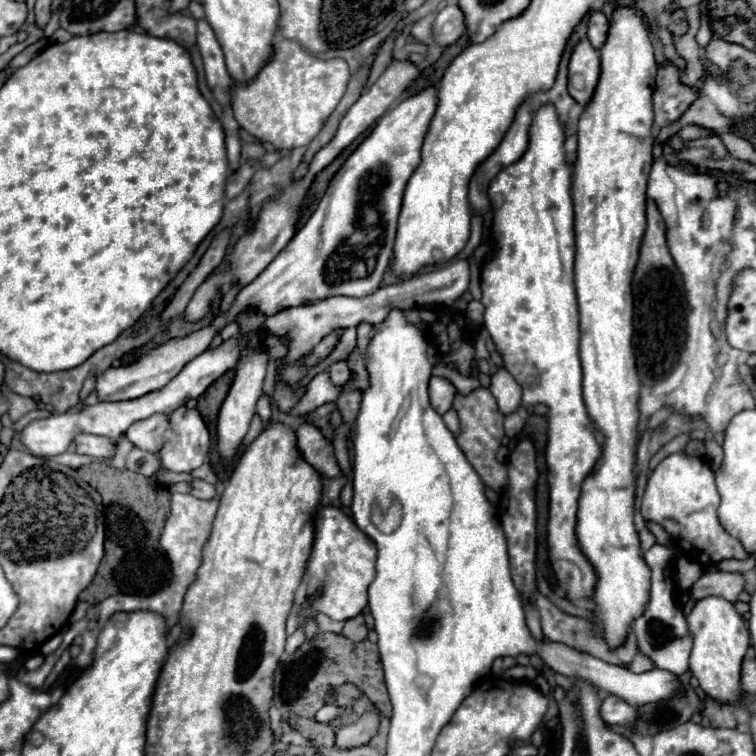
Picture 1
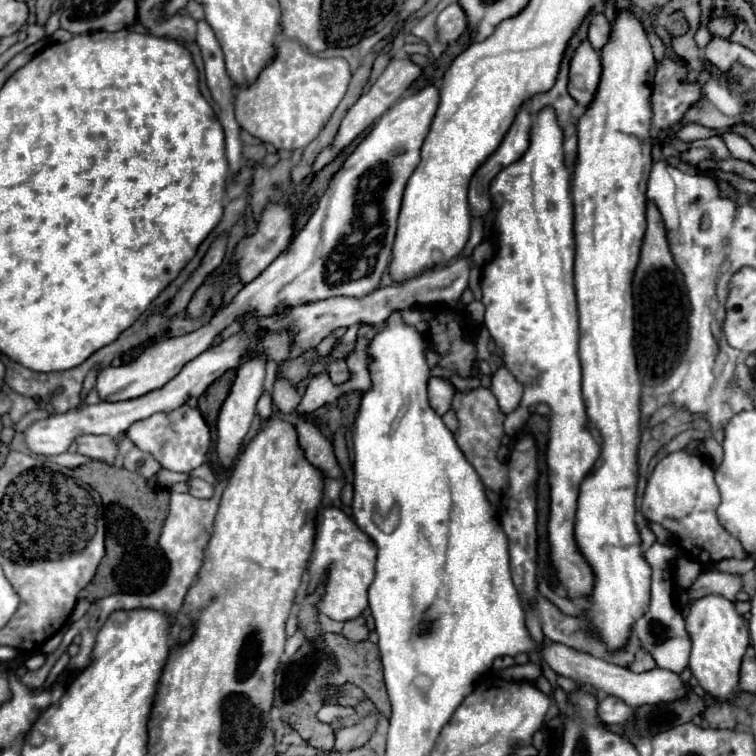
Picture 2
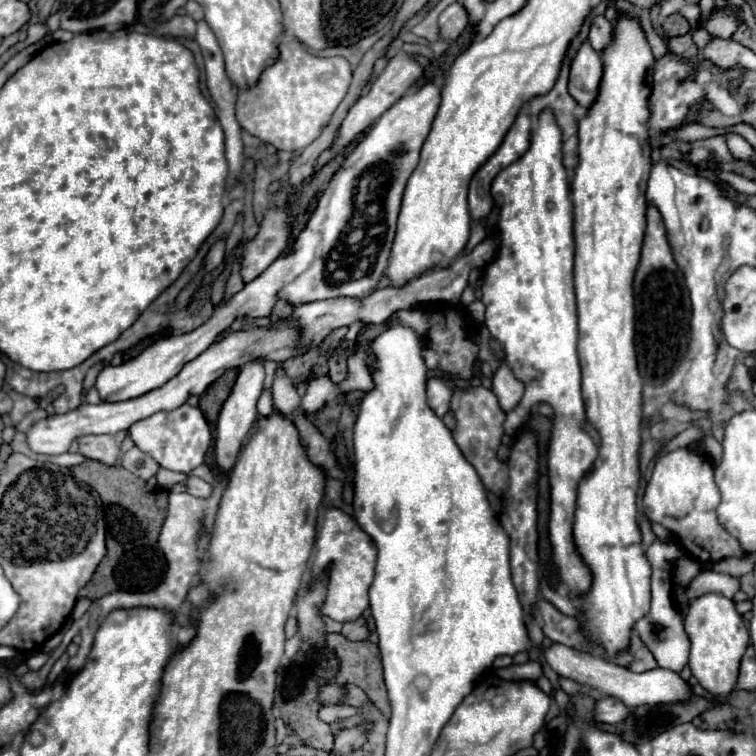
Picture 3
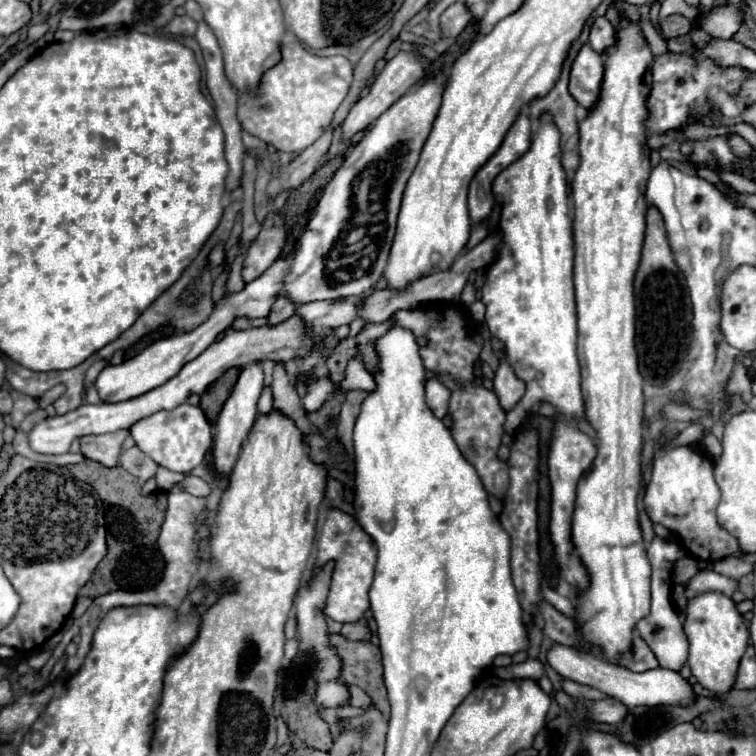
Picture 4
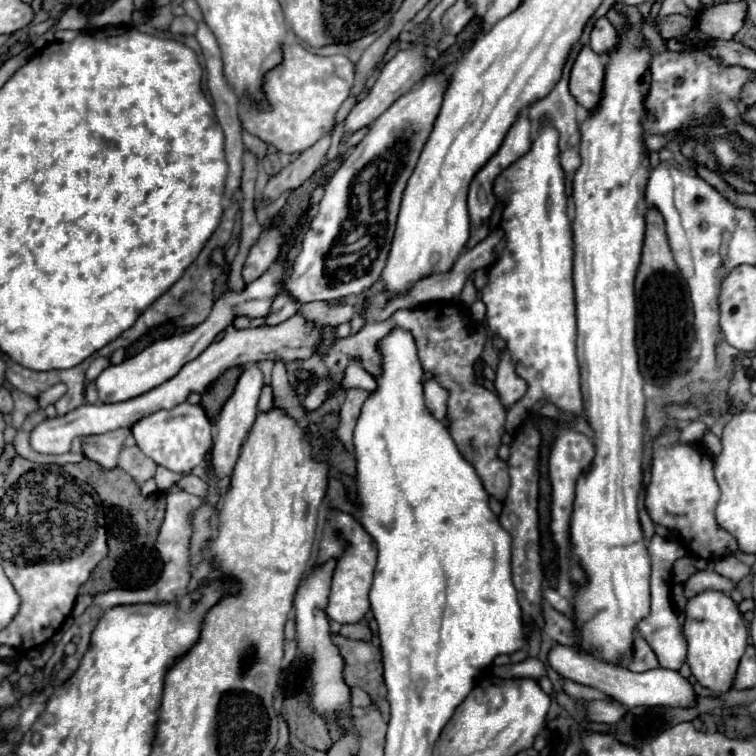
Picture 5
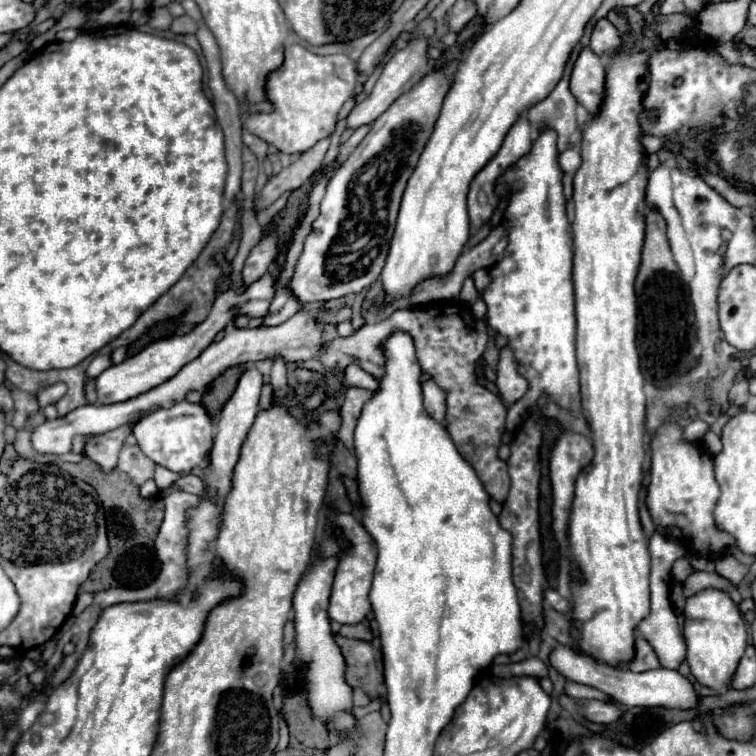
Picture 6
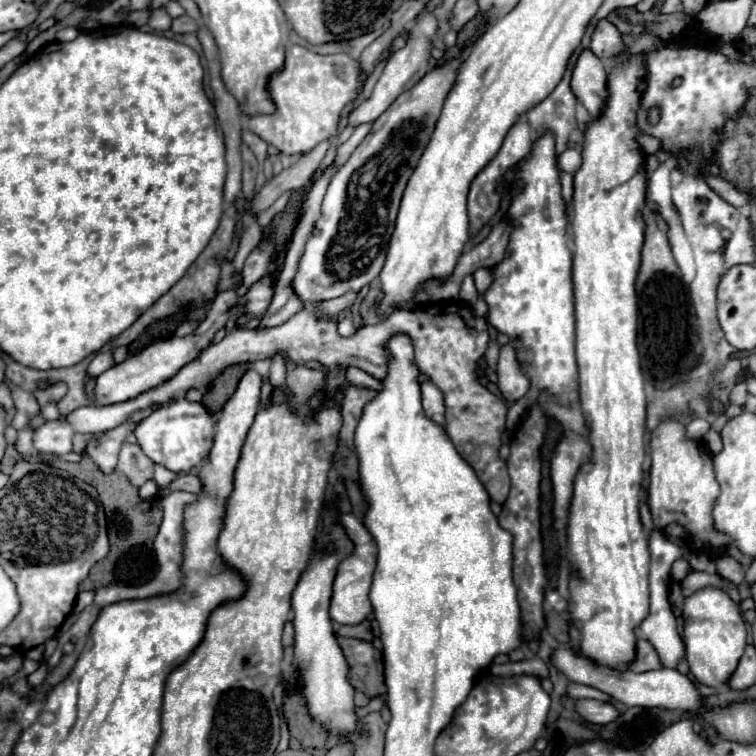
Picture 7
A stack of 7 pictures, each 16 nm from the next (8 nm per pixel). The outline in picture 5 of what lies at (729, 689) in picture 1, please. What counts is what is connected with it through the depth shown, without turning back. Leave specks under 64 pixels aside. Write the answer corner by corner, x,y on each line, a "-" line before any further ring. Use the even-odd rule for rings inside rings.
714,590
690,598
686,604
684,634
688,640
688,664
694,678
708,690
728,692
732,688
732,676
736,676
740,656
748,646
748,628
734,600

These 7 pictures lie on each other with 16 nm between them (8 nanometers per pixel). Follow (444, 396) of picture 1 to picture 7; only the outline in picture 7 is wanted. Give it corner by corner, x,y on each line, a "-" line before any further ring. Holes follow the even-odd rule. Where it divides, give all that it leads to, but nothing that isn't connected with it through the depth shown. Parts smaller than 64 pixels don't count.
430,380
422,382
422,406
428,418
444,424
444,392
440,392
440,388
436,388
436,384
432,384

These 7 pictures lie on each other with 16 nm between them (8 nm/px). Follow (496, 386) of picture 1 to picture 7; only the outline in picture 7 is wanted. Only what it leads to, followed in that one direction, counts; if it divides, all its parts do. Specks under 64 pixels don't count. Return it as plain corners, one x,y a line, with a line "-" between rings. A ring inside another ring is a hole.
510,344
502,346
500,350
500,360
498,360
498,388
504,396
504,402
512,404
516,400
520,400
528,388
530,382
528,378
520,372
520,364
514,356
514,350

